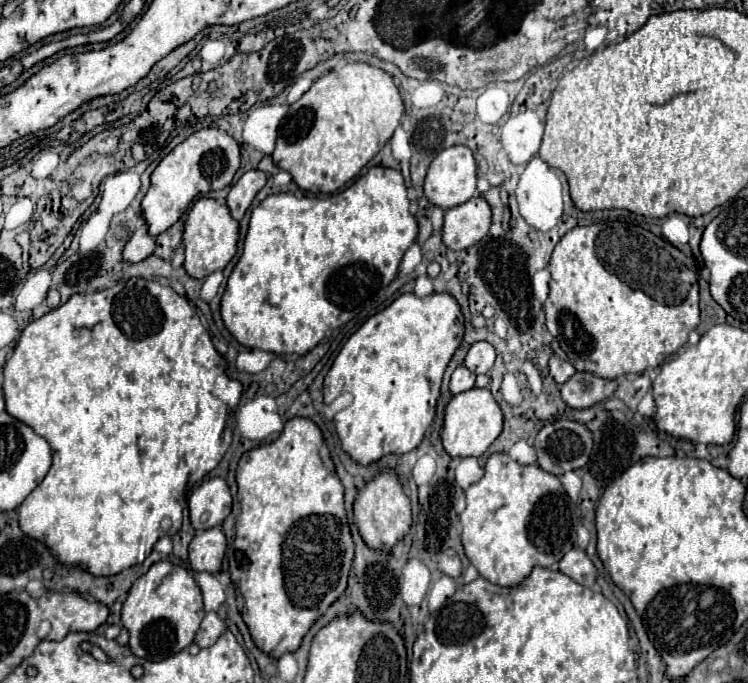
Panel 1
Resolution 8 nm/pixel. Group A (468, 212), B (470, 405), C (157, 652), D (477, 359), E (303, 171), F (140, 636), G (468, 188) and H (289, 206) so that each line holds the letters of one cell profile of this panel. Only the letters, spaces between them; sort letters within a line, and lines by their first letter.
A
B
C F
D
E
G
H

